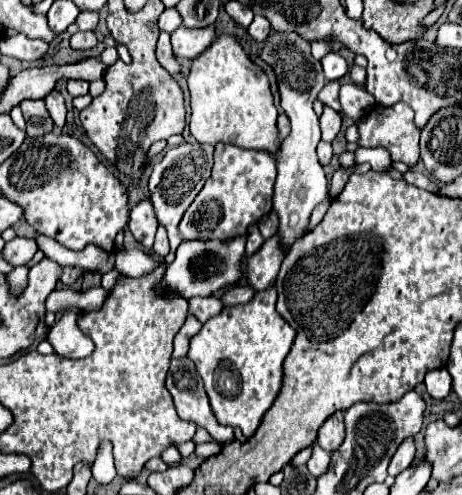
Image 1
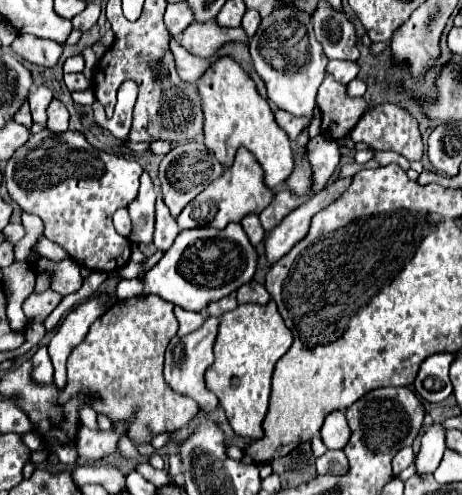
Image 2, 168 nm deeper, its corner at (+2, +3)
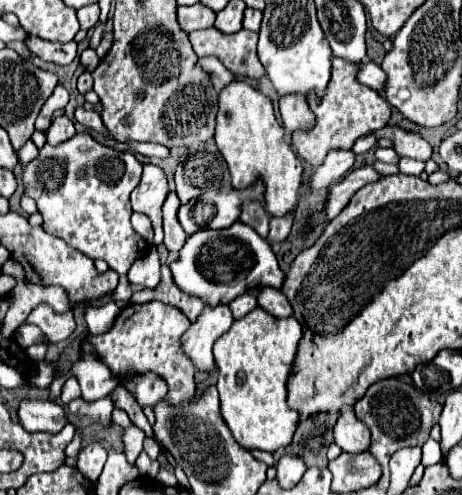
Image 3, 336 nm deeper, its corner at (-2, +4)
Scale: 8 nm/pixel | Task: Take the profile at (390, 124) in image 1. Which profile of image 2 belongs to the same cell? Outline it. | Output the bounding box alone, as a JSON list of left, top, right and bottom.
[350,103,424,161]

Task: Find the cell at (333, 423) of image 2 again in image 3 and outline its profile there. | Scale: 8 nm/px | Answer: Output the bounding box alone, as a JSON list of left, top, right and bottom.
[334,408,370,452]

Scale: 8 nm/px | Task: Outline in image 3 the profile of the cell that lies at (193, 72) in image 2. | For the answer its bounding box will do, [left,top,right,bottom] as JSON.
[200,56,236,90]

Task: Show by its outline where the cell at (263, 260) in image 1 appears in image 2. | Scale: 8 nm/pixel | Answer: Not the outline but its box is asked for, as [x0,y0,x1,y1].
[264,179,350,265]

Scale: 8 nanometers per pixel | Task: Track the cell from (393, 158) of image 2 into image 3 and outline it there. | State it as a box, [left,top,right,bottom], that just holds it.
[400,158,424,176]

